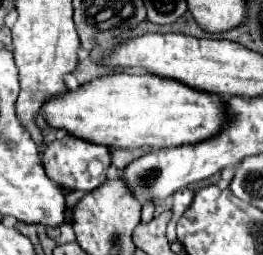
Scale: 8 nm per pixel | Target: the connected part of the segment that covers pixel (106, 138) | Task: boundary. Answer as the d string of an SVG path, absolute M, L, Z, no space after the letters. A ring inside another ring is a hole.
M127 73L105 75L81 85L77 91L55 95L43 103L41 111L51 129L63 129L89 143L117 149L195 145L215 135L227 121L225 101L217 95L191 89L173 79Z

